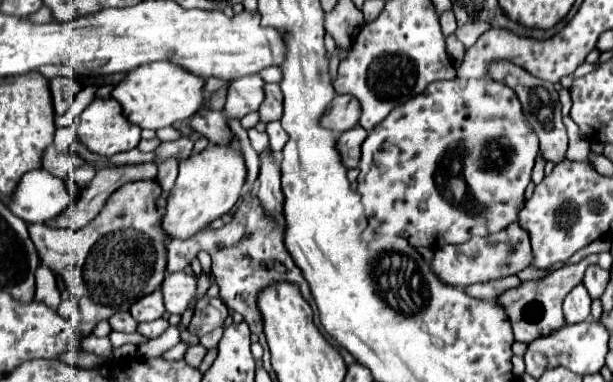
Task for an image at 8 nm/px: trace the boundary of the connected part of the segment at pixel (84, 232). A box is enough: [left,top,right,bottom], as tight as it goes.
[30,179,166,337]

